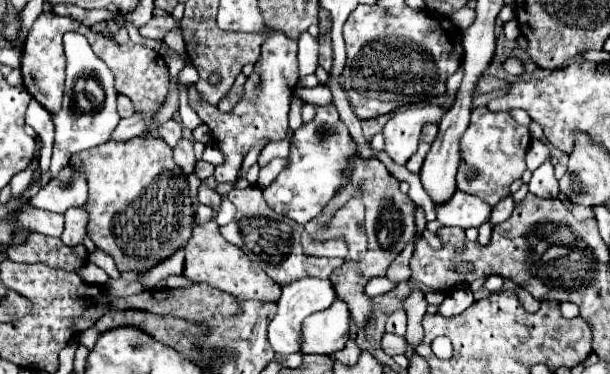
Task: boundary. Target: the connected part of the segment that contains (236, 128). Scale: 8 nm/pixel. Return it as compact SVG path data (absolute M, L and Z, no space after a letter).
M274 32L262 44L262 54L254 64L252 74L246 78L242 96L238 104L230 112L220 112L218 106L212 106L202 100L196 84L188 88L190 108L200 116L202 122L208 124L212 130L214 146L224 154L224 162L216 166L214 178L216 182L234 182L238 168L250 148L262 140L266 142L280 142L288 138L288 110L290 110L290 94L298 82L298 60L296 60L296 42L286 38L282 32Z

